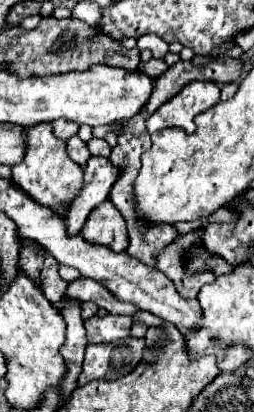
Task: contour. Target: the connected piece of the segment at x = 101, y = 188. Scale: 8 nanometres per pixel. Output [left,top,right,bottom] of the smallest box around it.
[66,157,120,235]

